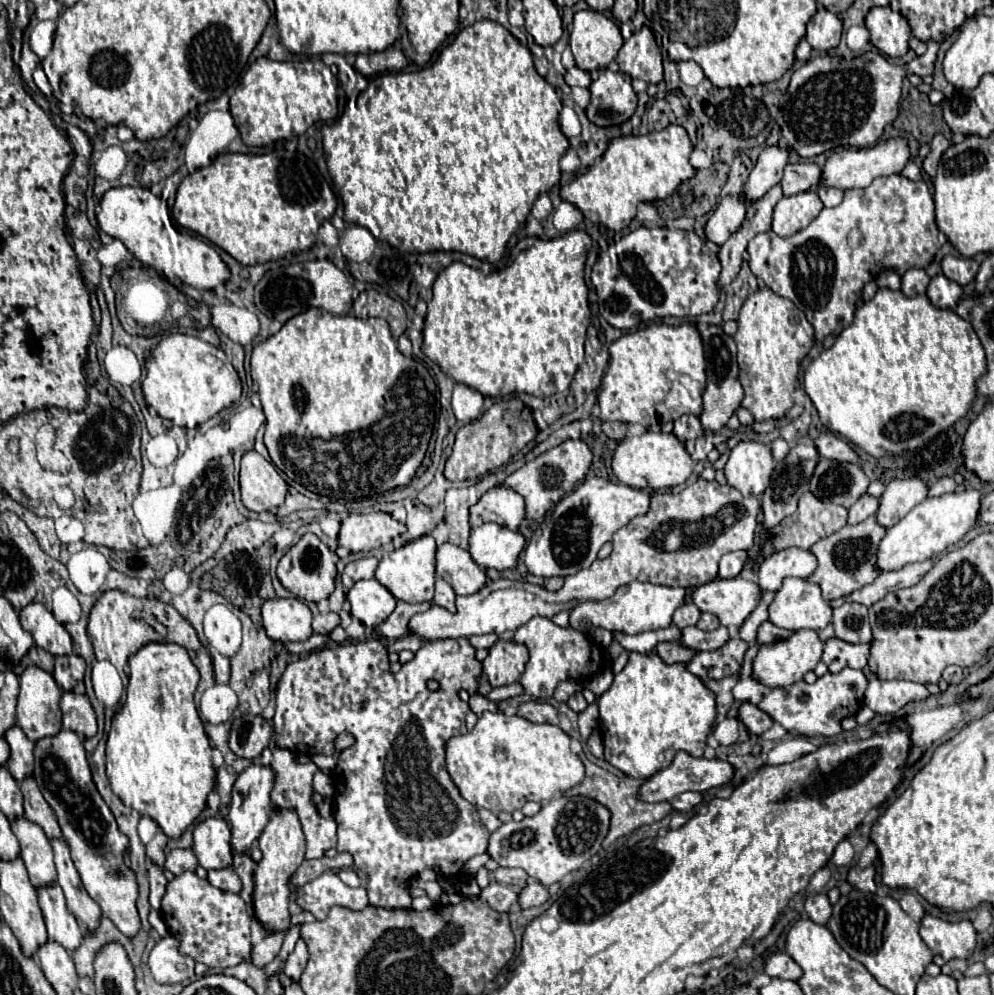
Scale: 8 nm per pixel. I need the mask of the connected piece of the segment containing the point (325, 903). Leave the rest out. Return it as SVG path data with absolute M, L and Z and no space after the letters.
M325 871L325 873L319 875L317 879L309 881L305 887L301 887L301 889L297 891L297 903L299 903L301 909L311 911L319 921L323 921L323 919L327 917L329 909L335 907L335 905L347 907L347 909L351 909L351 911L361 911L361 909L365 909L365 907L369 905L369 901L367 901L367 891L365 891L363 887L353 889L353 887L345 885L345 883L339 879L339 875L333 873L333 871Z

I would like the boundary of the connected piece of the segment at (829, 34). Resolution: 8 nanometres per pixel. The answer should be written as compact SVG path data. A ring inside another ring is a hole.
M819 7L811 21L807 23L805 39L817 51L831 51L839 45L841 33L843 33L841 19L835 13L827 11L825 7Z

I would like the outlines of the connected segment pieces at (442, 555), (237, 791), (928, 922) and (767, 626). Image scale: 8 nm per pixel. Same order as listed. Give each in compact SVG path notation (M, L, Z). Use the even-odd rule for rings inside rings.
M449 543L437 547L437 575L443 577L457 595L473 595L487 581L485 569L471 559L468 548Z
M251 765L237 777L237 781L233 785L233 799L231 799L229 815L227 815L227 821L231 827L231 845L237 851L249 851L251 843L263 833L263 829L271 817L269 813L273 813L273 805L269 799L273 781L275 781L275 773L271 767L265 767L265 765Z
M925 915L921 919L921 939L925 945L935 953L941 955L945 961L951 959L969 959L975 949L975 927L971 921L947 921L941 917Z
M765 621L765 623L759 627L757 641L759 641L759 643L775 643L775 641L787 639L787 637L791 637L791 635L793 635L793 631L789 631L789 629L781 629L781 627L773 625L771 621Z

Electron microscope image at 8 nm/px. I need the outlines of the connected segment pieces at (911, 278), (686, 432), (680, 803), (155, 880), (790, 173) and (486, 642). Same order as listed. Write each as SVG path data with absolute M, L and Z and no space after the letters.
M909 269L909 271L903 275L901 291L903 291L907 297L915 297L915 295L927 291L929 281L931 281L931 279L929 279L929 275L925 273L925 269Z
M681 415L681 417L675 421L675 427L673 427L673 435L675 435L681 443L695 441L699 431L701 431L701 423L699 423L699 417L697 417L697 415Z
M685 791L685 793L677 795L677 797L671 801L671 805L673 805L673 809L687 813L687 811L691 811L697 803L701 803L701 799L703 799L701 793L697 793L697 791Z
M155 865L149 867L149 883L151 883L151 895L149 895L151 907L153 907L153 909L161 909L161 899L163 899L163 895L165 895L167 879L165 879L163 871L157 869Z
M801 161L785 167L785 175L781 179L783 195L797 195L809 189L815 189L821 183L821 167L813 161Z
M473 635L473 637L467 637L469 643L475 647L475 649L489 649L499 637L497 635Z

